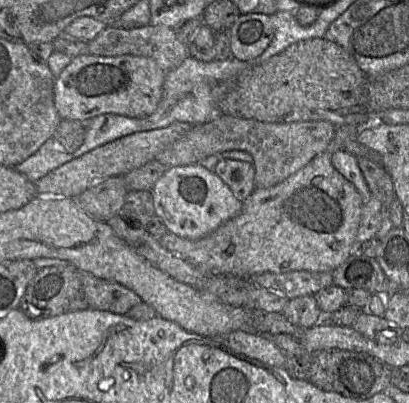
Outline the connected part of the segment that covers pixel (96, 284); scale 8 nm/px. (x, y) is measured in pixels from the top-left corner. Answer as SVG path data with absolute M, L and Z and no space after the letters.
M88 273L81 275L81 291L89 302L89 308L117 314L126 314L133 306L143 302L131 289Z

